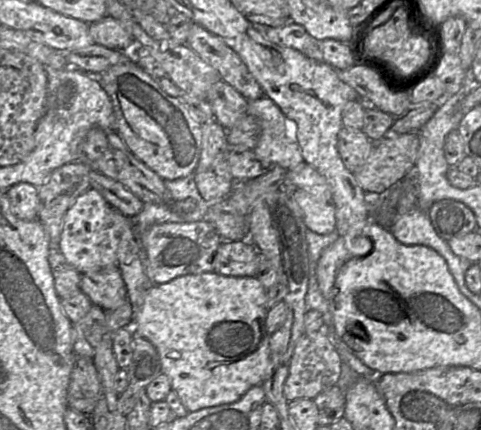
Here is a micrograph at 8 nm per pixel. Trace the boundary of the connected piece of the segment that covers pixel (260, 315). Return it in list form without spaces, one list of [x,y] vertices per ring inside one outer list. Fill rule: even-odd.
[[[213,270],[152,284],[145,294],[132,329],[155,346],[161,372],[169,377],[172,389],[189,412],[233,403],[251,387],[263,383],[271,338],[265,324],[266,290],[255,276],[225,276]]]

